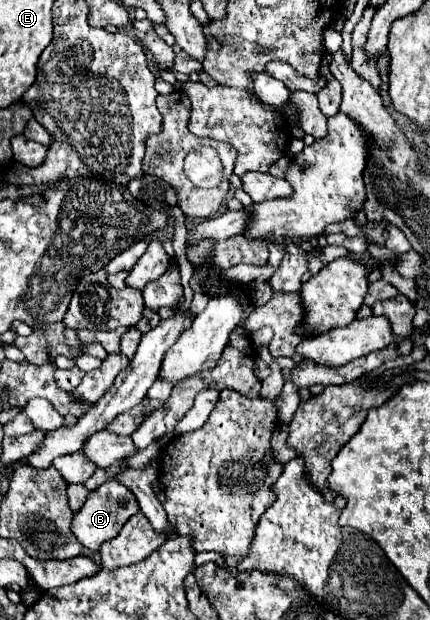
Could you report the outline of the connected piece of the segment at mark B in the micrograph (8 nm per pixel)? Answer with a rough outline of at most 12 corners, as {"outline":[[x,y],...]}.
{"outline":[[116,478],[106,480],[72,520],[90,552],[140,508]]}

